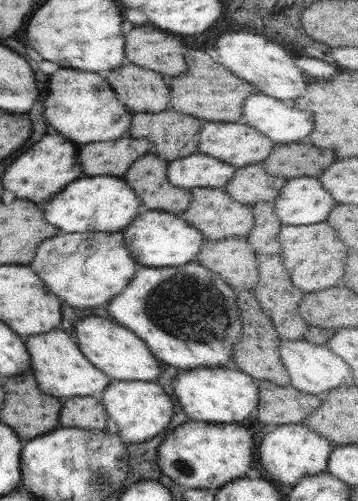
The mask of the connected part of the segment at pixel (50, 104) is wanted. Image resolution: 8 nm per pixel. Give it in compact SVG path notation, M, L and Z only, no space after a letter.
M58 69L56 73L48 75L48 95L42 103L42 115L46 123L72 143L112 141L120 137L130 125L130 113L126 111L126 107L118 105L114 93L104 81L94 73L84 73L76 69Z

